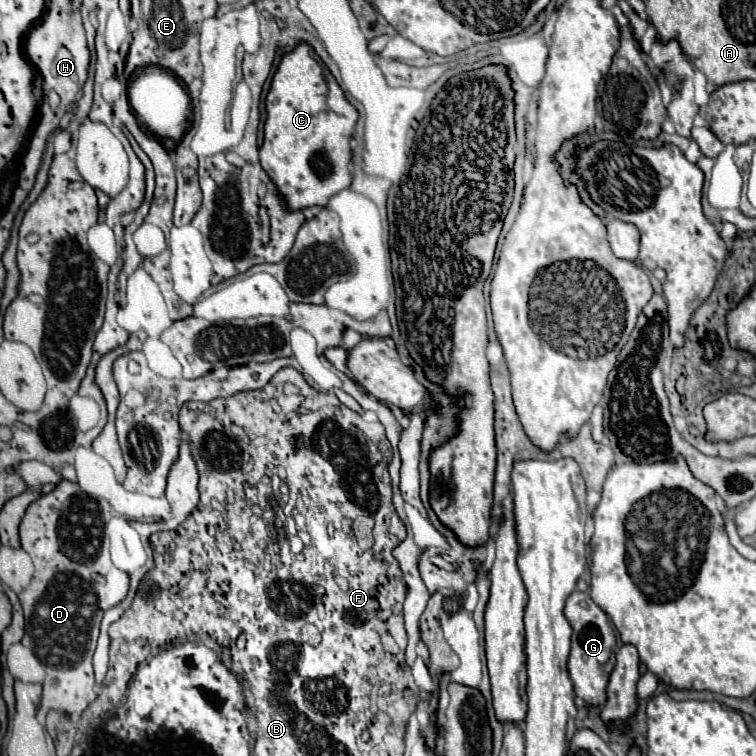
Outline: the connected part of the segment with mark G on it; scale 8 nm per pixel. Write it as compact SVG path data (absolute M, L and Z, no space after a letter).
M574 591L564 605L564 615L572 625L572 651L568 657L568 675L574 685L574 693L590 705L604 705L606 683L616 663L616 637L608 615L590 599L588 593Z

